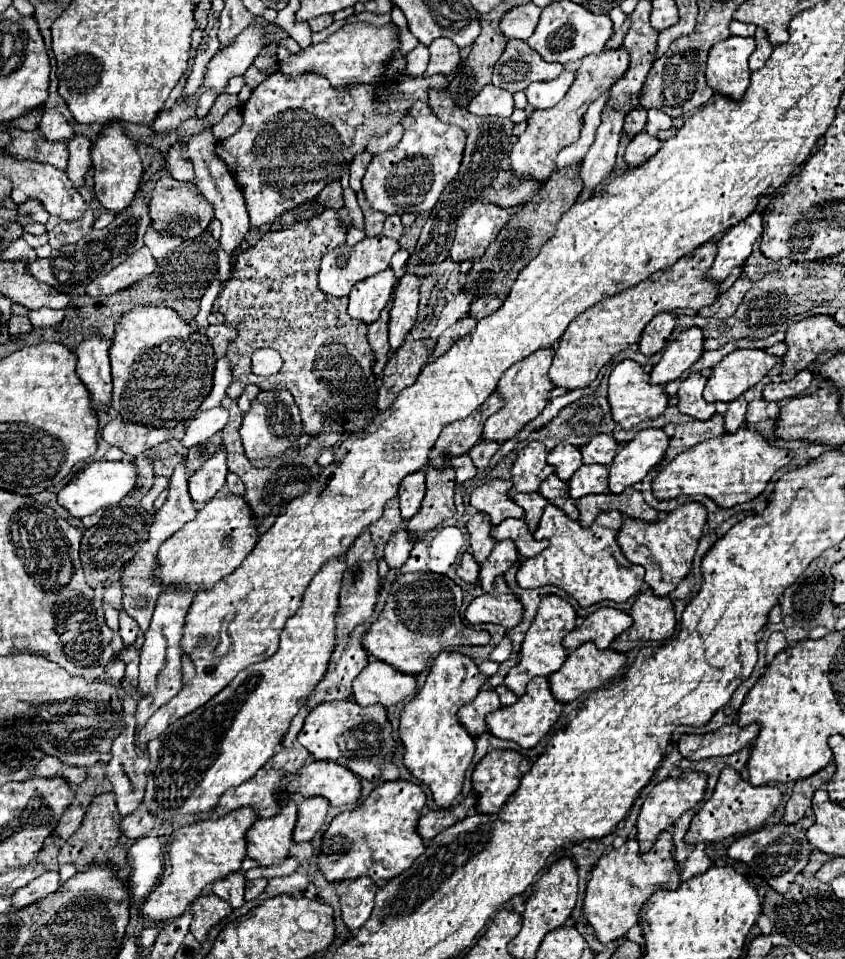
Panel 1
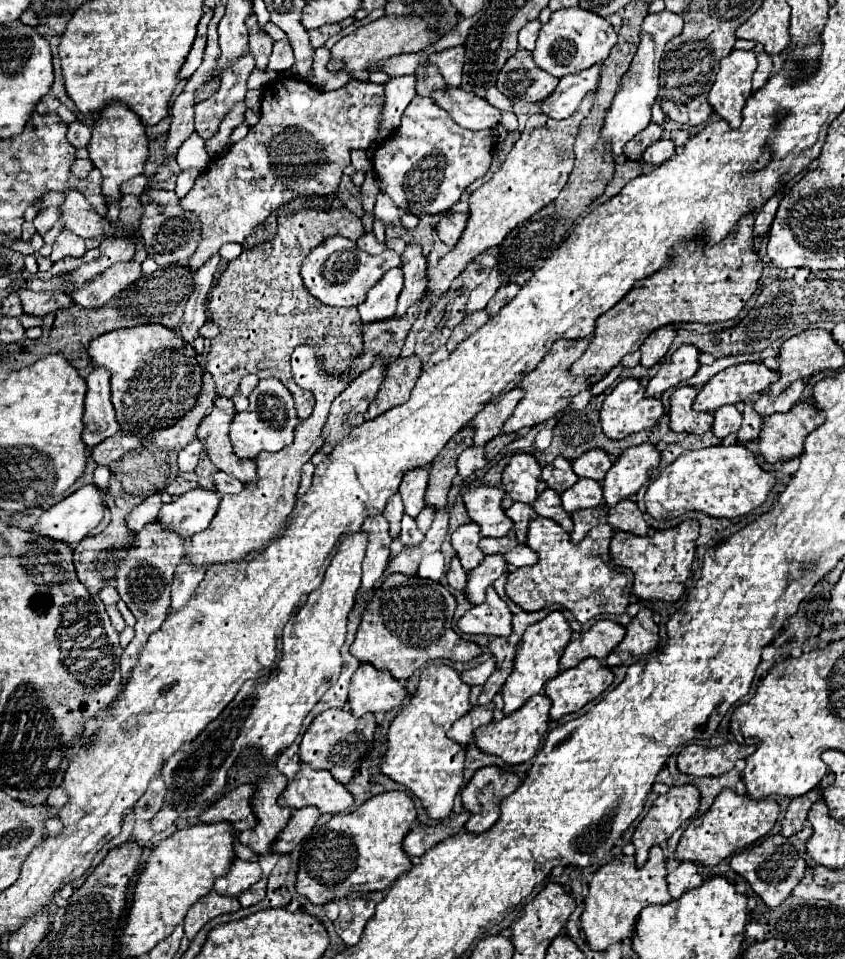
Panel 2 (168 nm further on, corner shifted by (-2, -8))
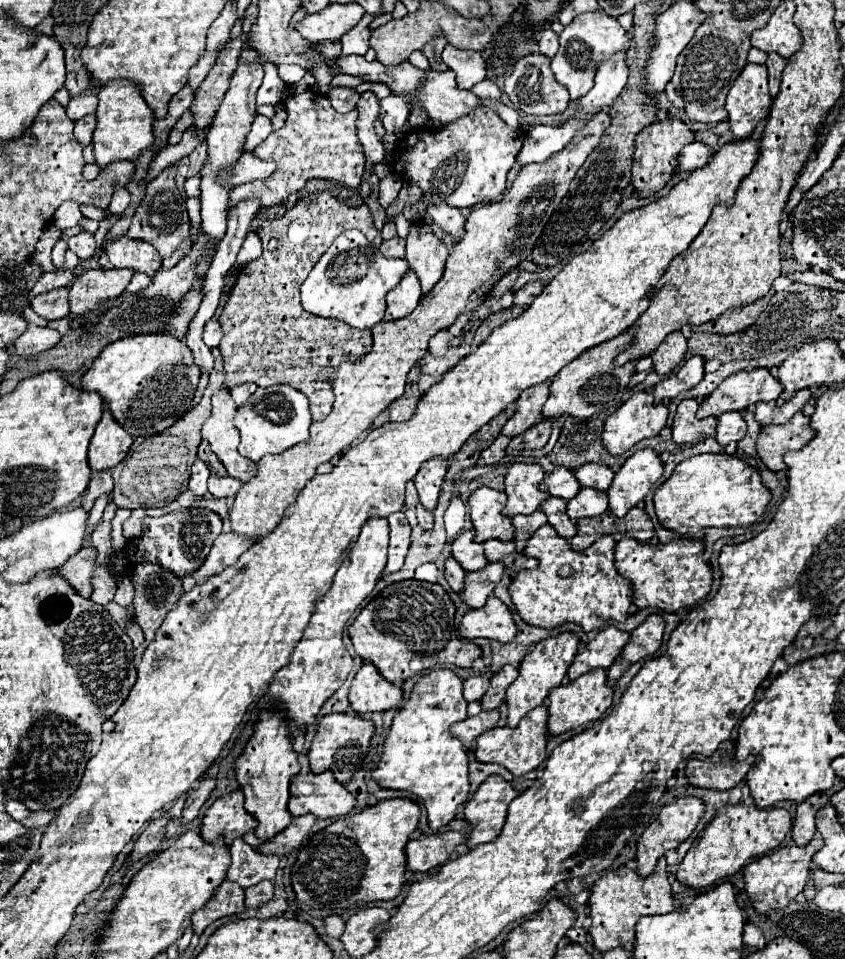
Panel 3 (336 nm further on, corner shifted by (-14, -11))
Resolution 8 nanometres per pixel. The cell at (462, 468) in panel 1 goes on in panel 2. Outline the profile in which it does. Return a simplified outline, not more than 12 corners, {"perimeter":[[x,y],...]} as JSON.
{"perimeter":[[470,446],[458,456],[458,474],[468,478],[486,466],[484,446]]}

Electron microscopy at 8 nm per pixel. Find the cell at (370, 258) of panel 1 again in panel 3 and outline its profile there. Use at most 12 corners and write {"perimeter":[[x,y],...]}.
{"perimeter":[[358,229],[302,283],[302,307],[356,329],[382,321],[408,271]]}

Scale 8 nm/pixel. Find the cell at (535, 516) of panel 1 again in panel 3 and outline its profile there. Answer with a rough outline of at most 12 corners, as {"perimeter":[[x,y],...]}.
{"perimeter":[[540,509],[512,517],[516,549],[524,551],[538,527],[546,525]]}

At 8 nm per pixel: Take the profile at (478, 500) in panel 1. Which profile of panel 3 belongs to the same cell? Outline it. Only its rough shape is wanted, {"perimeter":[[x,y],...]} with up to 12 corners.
{"perimeter":[[504,491],[470,495],[476,541],[512,541]]}

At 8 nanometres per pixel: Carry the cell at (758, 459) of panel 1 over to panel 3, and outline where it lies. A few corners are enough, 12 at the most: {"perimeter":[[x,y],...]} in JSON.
{"perimeter":[[736,455],[678,463],[656,489],[662,527],[748,527],[770,499]]}

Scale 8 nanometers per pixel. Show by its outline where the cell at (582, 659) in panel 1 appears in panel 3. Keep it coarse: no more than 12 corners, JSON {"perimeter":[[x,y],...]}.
{"perimeter":[[606,669],[588,671],[548,695],[548,731],[600,719],[614,689]]}

